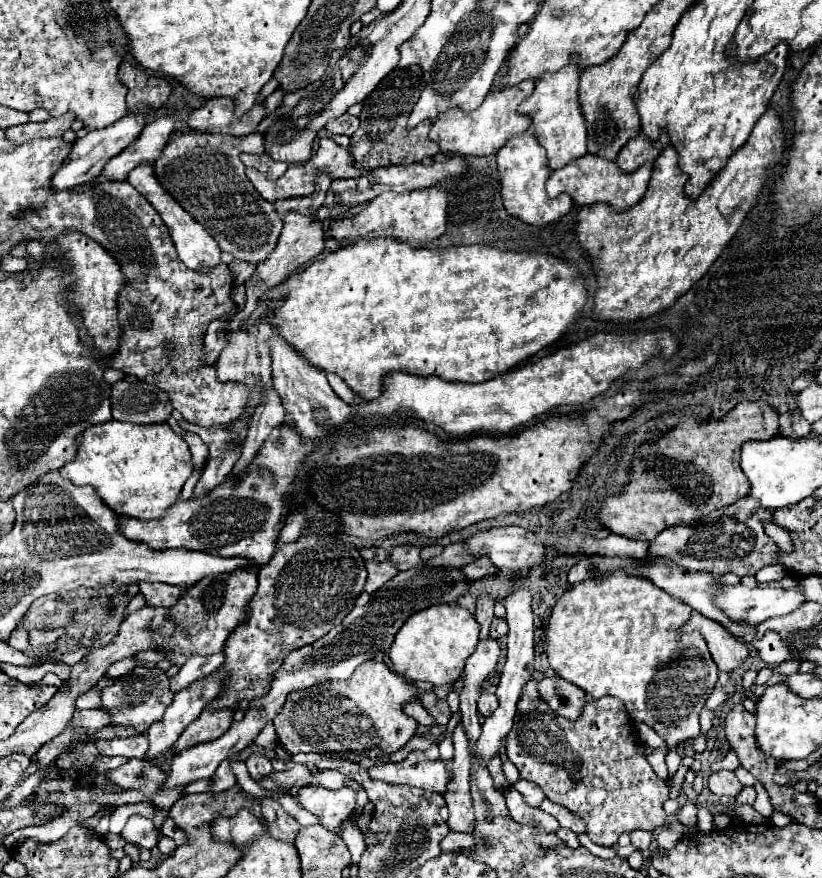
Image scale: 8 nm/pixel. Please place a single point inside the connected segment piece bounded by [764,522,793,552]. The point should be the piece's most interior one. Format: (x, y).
(781, 537)

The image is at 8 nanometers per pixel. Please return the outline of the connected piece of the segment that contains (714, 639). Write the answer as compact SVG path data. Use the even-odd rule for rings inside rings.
M693 612L689 622L679 628L681 634L691 634L691 632L701 632L705 638L709 652L721 672L735 672L741 668L743 660L747 658L749 650L747 646L737 640L727 628L723 628L719 622L705 618L699 612Z

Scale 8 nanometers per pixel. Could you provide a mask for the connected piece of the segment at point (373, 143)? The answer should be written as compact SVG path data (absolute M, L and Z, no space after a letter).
M409 66L401 70L393 70L379 86L365 98L361 110L359 130L351 136L349 152L355 158L357 166L363 170L373 170L387 164L409 164L419 162L423 158L431 158L439 152L439 146L431 142L429 130L431 122L421 122L415 128L407 128L407 118L423 92L423 70L419 66Z

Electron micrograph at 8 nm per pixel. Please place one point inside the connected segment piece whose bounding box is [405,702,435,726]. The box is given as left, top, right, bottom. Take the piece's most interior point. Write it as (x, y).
(415, 710)

